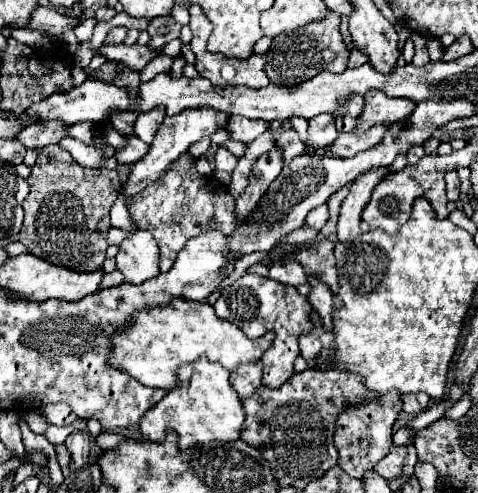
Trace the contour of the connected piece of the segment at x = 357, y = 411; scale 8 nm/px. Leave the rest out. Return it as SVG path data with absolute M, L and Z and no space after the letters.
M396 390L382 394L378 402L370 402L366 406L348 408L336 420L334 446L338 448L338 466L350 476L362 476L366 470L374 468L388 452L392 444L392 426L402 410L400 394Z

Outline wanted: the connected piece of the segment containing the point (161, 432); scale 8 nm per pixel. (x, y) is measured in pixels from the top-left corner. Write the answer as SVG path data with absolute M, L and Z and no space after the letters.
M200 358L194 364L186 364L178 368L178 378L180 378L180 386L176 386L174 390L170 390L154 408L150 408L150 412L146 412L140 418L140 432L146 440L152 442L162 442L162 438L166 438L166 430L172 426L172 430L178 432L178 448L186 450L188 446L194 444L206 444L206 442L234 442L240 438L242 434L242 426L246 420L246 412L242 406L242 398L236 394L232 382L230 382L230 372L226 368L222 368L218 362L210 362L208 358Z

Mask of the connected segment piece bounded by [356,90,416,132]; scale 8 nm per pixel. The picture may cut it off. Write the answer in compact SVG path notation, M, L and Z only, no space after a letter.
M372 90L364 96L366 106L360 116L360 122L356 126L356 132L364 132L374 124L390 126L394 122L404 120L408 114L414 112L416 102L408 98L390 98L378 90Z

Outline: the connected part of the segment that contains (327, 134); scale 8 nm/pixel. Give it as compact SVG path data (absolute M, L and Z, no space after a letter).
M320 114L308 120L310 124L310 134L308 134L308 144L314 148L326 148L338 138L338 130L334 126L334 116L332 114Z

